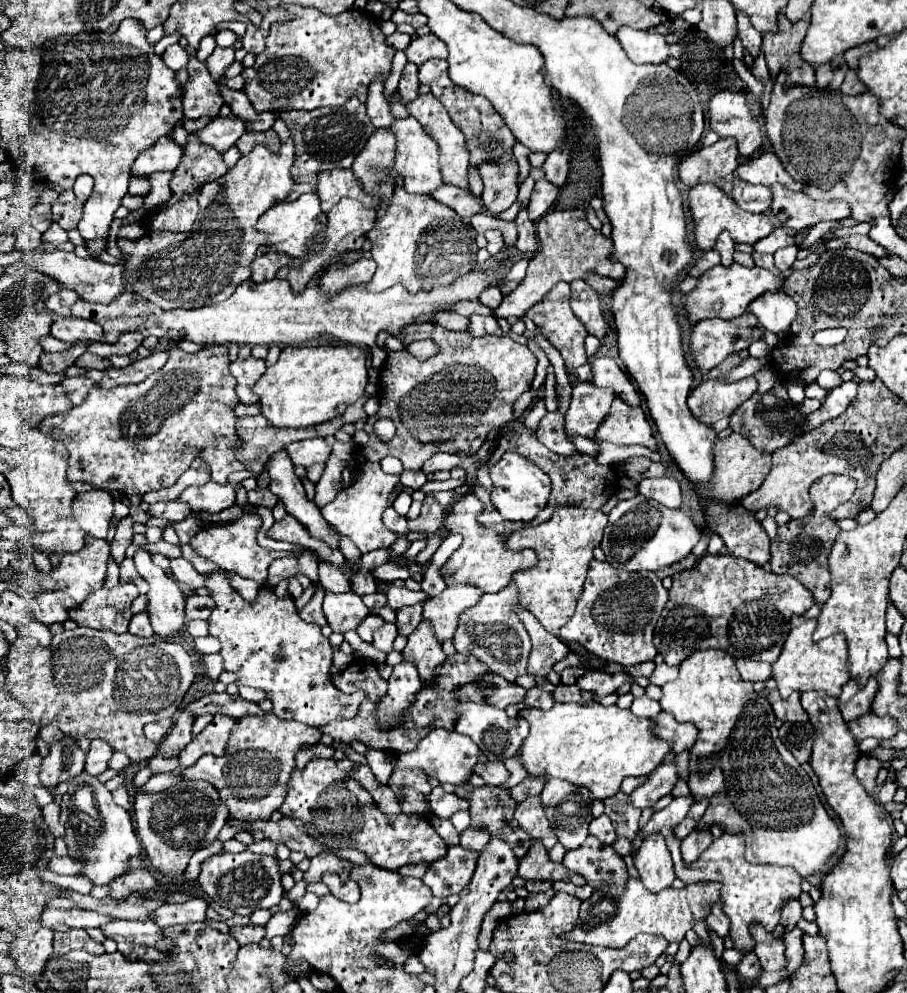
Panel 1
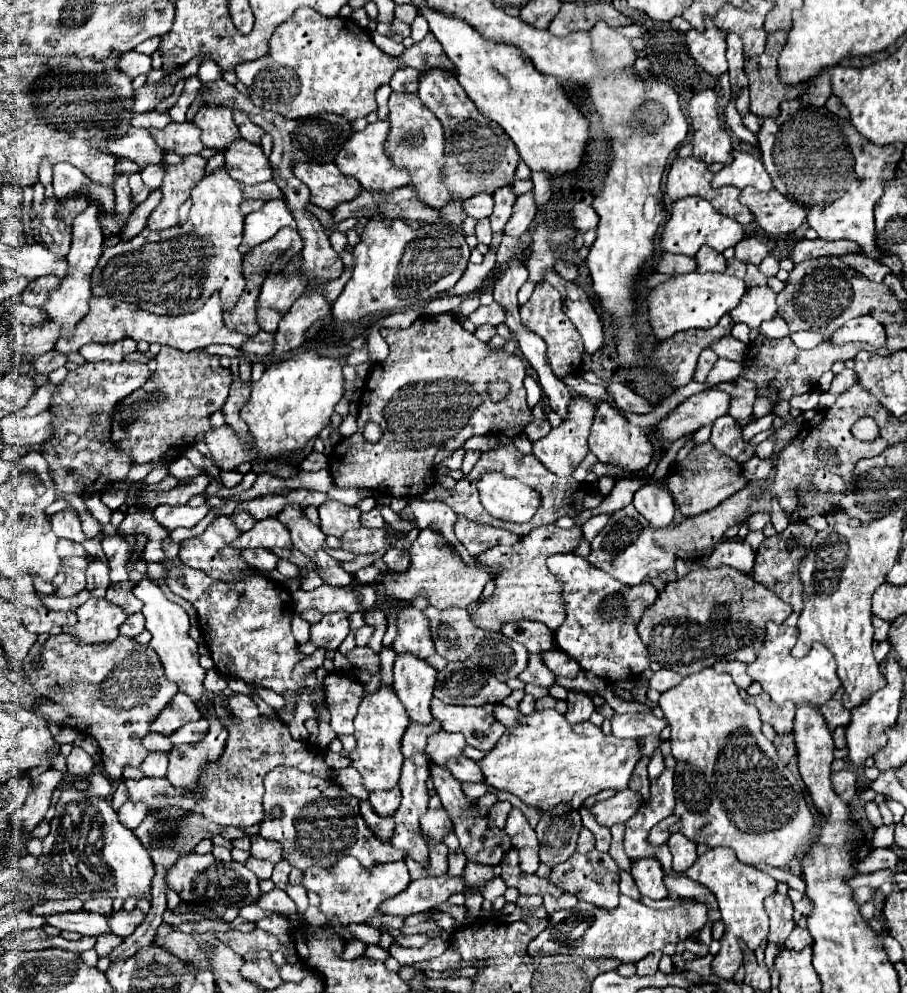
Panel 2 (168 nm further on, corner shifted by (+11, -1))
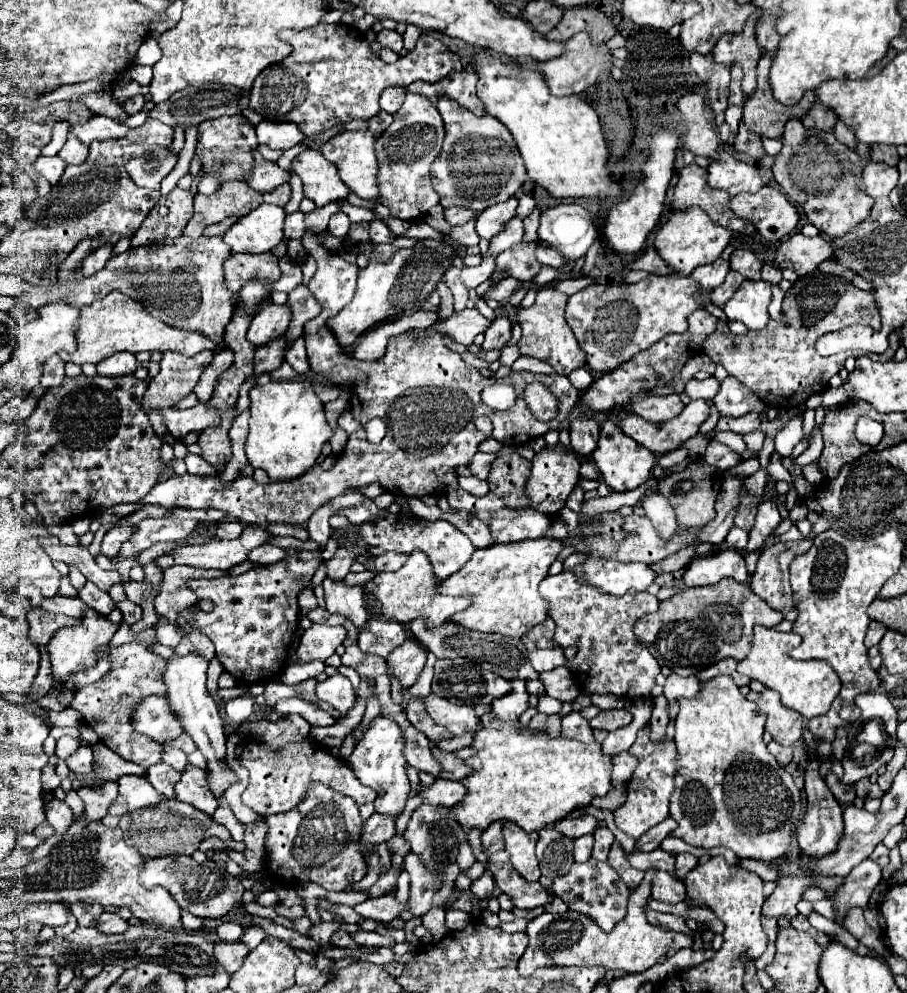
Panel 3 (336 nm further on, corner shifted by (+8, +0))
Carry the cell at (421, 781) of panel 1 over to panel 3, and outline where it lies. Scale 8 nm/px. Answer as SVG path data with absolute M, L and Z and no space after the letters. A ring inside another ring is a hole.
M374 813L370 819L366 819L366 825L362 829L362 841L360 841L362 853L366 853L366 847L372 843L388 841L390 837L394 837L394 833L396 833L396 819L392 815Z

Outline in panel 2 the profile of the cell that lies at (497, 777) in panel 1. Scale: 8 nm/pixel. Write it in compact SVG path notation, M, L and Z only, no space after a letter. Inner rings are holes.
M465 756L449 758L449 760L447 760L447 770L449 770L459 782L483 782L483 774L481 774L477 762L473 762L471 758L465 758Z

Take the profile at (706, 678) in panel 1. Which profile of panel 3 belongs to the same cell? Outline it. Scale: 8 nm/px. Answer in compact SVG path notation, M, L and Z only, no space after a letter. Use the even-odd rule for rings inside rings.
M726 675L706 681L696 697L678 699L678 707L680 711L674 735L678 749L678 773L676 793L670 799L670 817L678 823L678 829L672 835L702 849L728 847L740 859L758 859L768 863L782 859L798 823L804 817L804 807L800 789L796 787L792 775L784 771L762 741L766 719L758 713L758 707L748 701L736 683Z

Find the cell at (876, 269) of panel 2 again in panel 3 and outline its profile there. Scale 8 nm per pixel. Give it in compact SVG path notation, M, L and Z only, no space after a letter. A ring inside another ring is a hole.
M826 259L826 261L820 265L820 271L832 273L832 275L840 275L840 277L844 277L844 279L848 279L848 281L852 281L854 275L856 275L852 269L846 269L844 265L838 265L836 259Z

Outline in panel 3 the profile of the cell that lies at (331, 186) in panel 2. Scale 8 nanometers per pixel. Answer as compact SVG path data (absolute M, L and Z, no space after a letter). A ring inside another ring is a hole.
M308 149L300 153L292 161L292 169L300 175L304 183L304 195L316 203L316 207L324 207L328 201L346 199L350 189L340 181L336 167L322 157L320 151Z

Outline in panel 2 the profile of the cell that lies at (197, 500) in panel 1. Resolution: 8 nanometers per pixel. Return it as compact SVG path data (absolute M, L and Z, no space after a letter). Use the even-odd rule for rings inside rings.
M161 504L153 510L155 520L169 532L173 532L175 528L193 528L199 520L203 520L207 516L207 512L209 512L207 504L201 504L197 508L191 508L189 504L185 504L185 506Z

